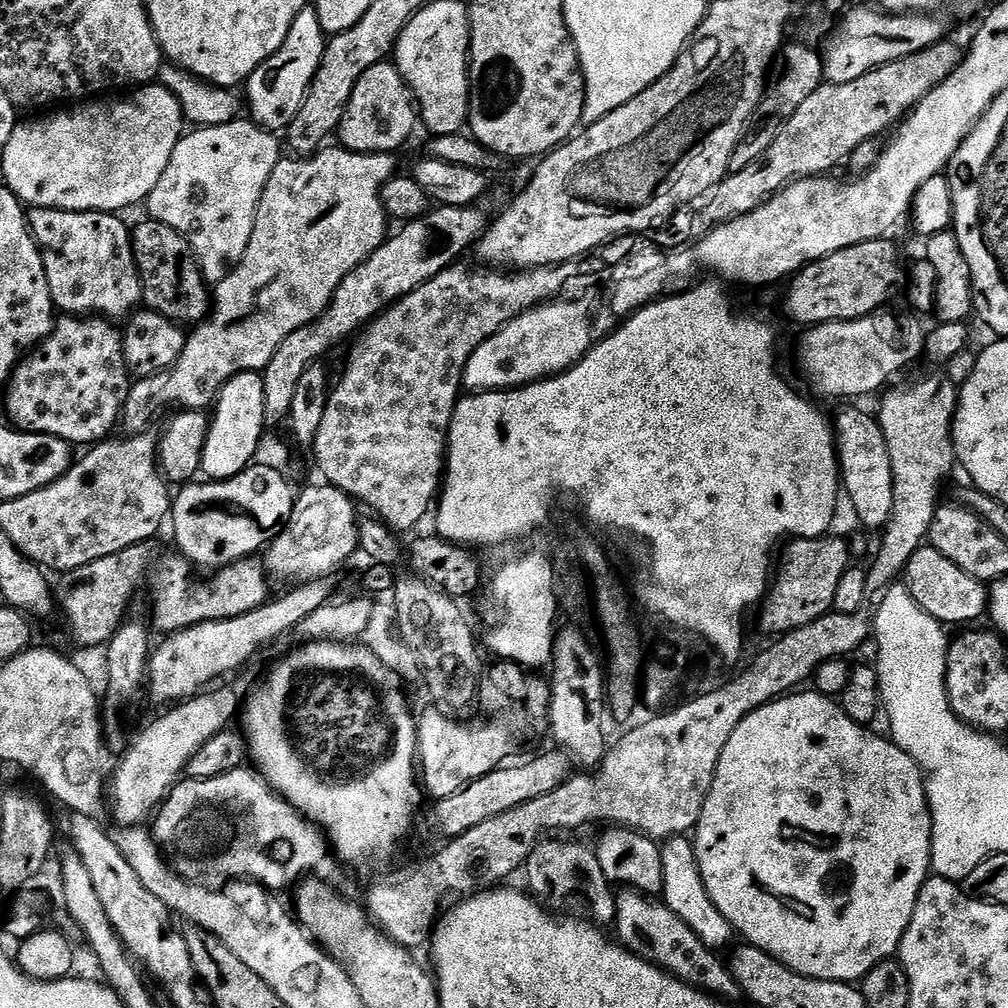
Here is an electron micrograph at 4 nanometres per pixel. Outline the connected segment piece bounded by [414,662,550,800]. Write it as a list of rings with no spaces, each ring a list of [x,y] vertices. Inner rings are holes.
[[[496,662],[496,665],[494,665],[493,668],[490,669],[488,673],[486,673],[486,672],[487,671],[485,671],[483,673],[483,676],[485,675],[484,676],[484,686],[483,686],[483,682],[482,682],[482,698],[483,698],[483,694],[484,694],[484,708],[485,708],[485,710],[488,711],[488,712],[504,712],[504,711],[507,710],[508,707],[511,706],[512,700],[516,700],[516,708],[517,708],[516,716],[512,712],[504,712],[504,713],[501,714],[501,716],[496,716],[496,717],[493,718],[493,720],[486,721],[485,724],[459,724],[461,722],[459,719],[453,718],[451,716],[445,716],[443,712],[436,711],[435,707],[428,706],[428,709],[426,709],[425,712],[424,712],[424,717],[422,717],[422,718],[419,717],[418,723],[416,725],[416,744],[415,744],[414,748],[415,748],[415,751],[418,753],[418,764],[419,764],[419,767],[420,767],[420,764],[421,764],[422,767],[424,767],[424,784],[425,784],[426,787],[429,788],[430,791],[433,792],[433,794],[434,794],[433,797],[435,797],[436,800],[444,800],[450,794],[458,794],[458,790],[462,790],[470,782],[474,782],[478,778],[482,778],[486,774],[490,774],[491,772],[493,772],[493,770],[495,770],[495,768],[501,767],[501,765],[503,765],[505,763],[505,761],[507,761],[507,760],[504,760],[504,759],[506,759],[507,756],[510,755],[511,752],[514,751],[515,748],[516,748],[516,732],[515,732],[514,729],[511,728],[511,724],[514,723],[515,720],[517,720],[517,722],[520,723],[520,724],[524,724],[524,728],[525,728],[526,731],[532,732],[536,728],[536,723],[538,723],[539,720],[540,720],[540,723],[541,723],[541,721],[543,721],[545,719],[545,717],[547,717],[547,715],[548,715],[548,702],[549,702],[549,699],[550,699],[550,688],[549,688],[549,685],[547,683],[545,683],[545,681],[544,681],[544,684],[543,684],[543,682],[540,681],[538,677],[536,677],[536,676],[539,676],[539,675],[529,674],[527,671],[525,671],[525,669],[521,668],[520,665],[513,664],[511,662]]]

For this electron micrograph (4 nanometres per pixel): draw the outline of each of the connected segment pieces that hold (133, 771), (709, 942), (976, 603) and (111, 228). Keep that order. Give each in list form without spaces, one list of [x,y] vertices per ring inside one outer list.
[[[220,688],[217,692],[212,692],[213,690],[205,690],[191,698],[185,699],[183,702],[177,703],[175,706],[169,707],[172,708],[169,712],[164,712],[161,714],[160,717],[157,718],[153,724],[148,724],[145,726],[144,729],[141,730],[140,733],[136,736],[136,741],[129,743],[127,747],[125,747],[122,755],[119,757],[120,765],[116,768],[116,773],[112,776],[112,785],[110,783],[107,785],[106,788],[106,796],[107,799],[110,801],[112,799],[112,812],[110,808],[110,816],[112,814],[113,818],[117,825],[133,825],[133,826],[140,826],[145,823],[144,818],[146,816],[151,817],[153,812],[160,806],[161,802],[163,801],[164,797],[168,795],[171,787],[173,784],[177,783],[181,779],[182,773],[185,771],[185,768],[188,765],[188,759],[193,756],[194,753],[197,752],[198,749],[201,748],[203,744],[206,742],[210,742],[210,738],[214,738],[220,732],[225,731],[227,727],[226,721],[228,721],[232,715],[235,714],[236,708],[238,706],[238,700],[242,698],[242,692],[240,696],[240,692],[236,688]]]
[[[687,835],[671,836],[669,840],[660,844],[662,854],[662,878],[664,879],[664,890],[662,893],[663,903],[667,904],[698,938],[710,949],[721,950],[734,937],[734,929],[730,921],[714,906],[706,886],[702,882],[702,874],[698,866],[698,858],[693,841]]]
[[[921,546],[910,558],[910,562],[904,567],[902,573],[902,583],[905,588],[910,590],[914,602],[918,602],[918,606],[922,606],[922,610],[926,610],[926,614],[930,614],[935,620],[945,626],[951,626],[951,624],[972,626],[975,625],[972,623],[979,616],[983,617],[987,613],[987,587],[981,581],[970,578],[970,574],[966,574],[966,570],[958,570],[958,566],[954,566],[954,562],[950,562],[950,558],[946,558],[946,554],[938,554],[938,550],[931,546]]]
[[[32,208],[27,218],[28,228],[42,254],[52,303],[61,313],[70,316],[99,316],[120,322],[141,307],[144,291],[132,254],[132,234],[129,225],[124,225],[119,215],[110,212],[64,212],[60,208]]]

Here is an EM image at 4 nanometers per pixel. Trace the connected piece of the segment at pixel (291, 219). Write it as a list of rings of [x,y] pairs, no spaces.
[[[325,146],[319,152],[305,156],[303,158],[281,158],[276,163],[274,170],[270,174],[270,178],[266,182],[266,190],[262,190],[262,198],[258,202],[258,210],[254,218],[254,230],[250,234],[250,242],[246,246],[246,250],[242,254],[242,258],[237,264],[232,265],[231,272],[226,278],[222,278],[220,284],[215,285],[214,299],[210,304],[210,311],[199,324],[195,325],[187,333],[184,341],[184,349],[172,367],[167,368],[165,372],[159,372],[153,376],[141,376],[128,389],[128,397],[124,403],[124,411],[122,413],[122,428],[124,424],[124,432],[128,434],[145,433],[148,423],[159,414],[163,408],[172,408],[180,410],[204,410],[215,401],[220,388],[230,378],[234,378],[240,372],[259,372],[263,373],[264,367],[270,362],[270,358],[274,358],[274,350],[278,350],[278,346],[282,346],[282,342],[286,342],[286,338],[290,338],[290,334],[294,334],[294,330],[298,330],[302,326],[311,324],[313,320],[326,311],[328,304],[332,300],[332,295],[336,293],[336,287],[342,282],[342,278],[346,278],[346,274],[350,274],[359,264],[363,262],[367,256],[374,254],[374,250],[378,250],[384,244],[386,237],[389,235],[390,225],[389,217],[386,215],[382,202],[380,201],[380,187],[384,185],[391,176],[397,175],[396,156],[386,152],[352,152],[349,148],[343,146]]]

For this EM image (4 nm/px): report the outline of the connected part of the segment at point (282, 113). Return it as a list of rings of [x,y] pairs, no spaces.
[[[306,7],[294,18],[280,49],[249,74],[246,81],[248,108],[252,111],[251,119],[261,128],[284,130],[291,124],[322,62],[325,43],[326,33],[318,22],[315,7]]]

